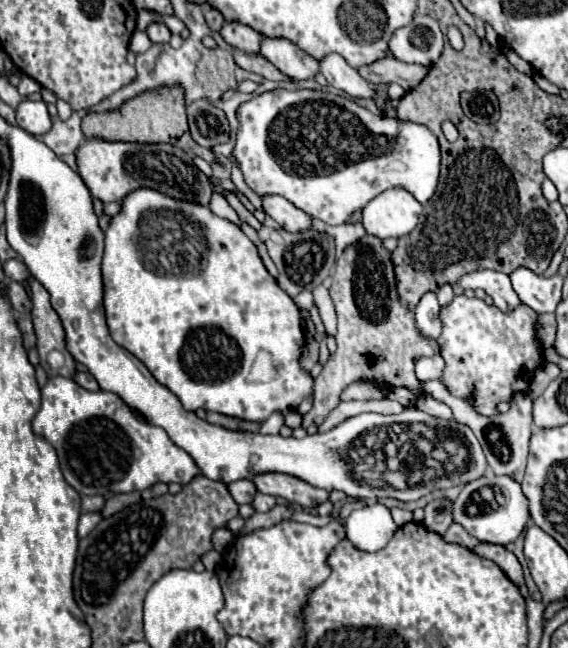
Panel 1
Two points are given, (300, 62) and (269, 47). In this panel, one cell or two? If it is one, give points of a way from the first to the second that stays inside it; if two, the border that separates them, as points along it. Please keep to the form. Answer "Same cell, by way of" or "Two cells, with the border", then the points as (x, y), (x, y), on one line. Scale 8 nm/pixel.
Same cell, by way of (285, 51)

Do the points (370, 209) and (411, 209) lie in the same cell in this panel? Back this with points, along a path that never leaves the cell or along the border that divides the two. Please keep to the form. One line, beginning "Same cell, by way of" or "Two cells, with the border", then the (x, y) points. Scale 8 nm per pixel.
Same cell, by way of (390, 205)

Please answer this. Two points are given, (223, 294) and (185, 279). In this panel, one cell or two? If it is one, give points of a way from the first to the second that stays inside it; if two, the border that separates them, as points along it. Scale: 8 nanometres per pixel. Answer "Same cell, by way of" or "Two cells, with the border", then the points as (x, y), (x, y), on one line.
Same cell, by way of (203, 293)

